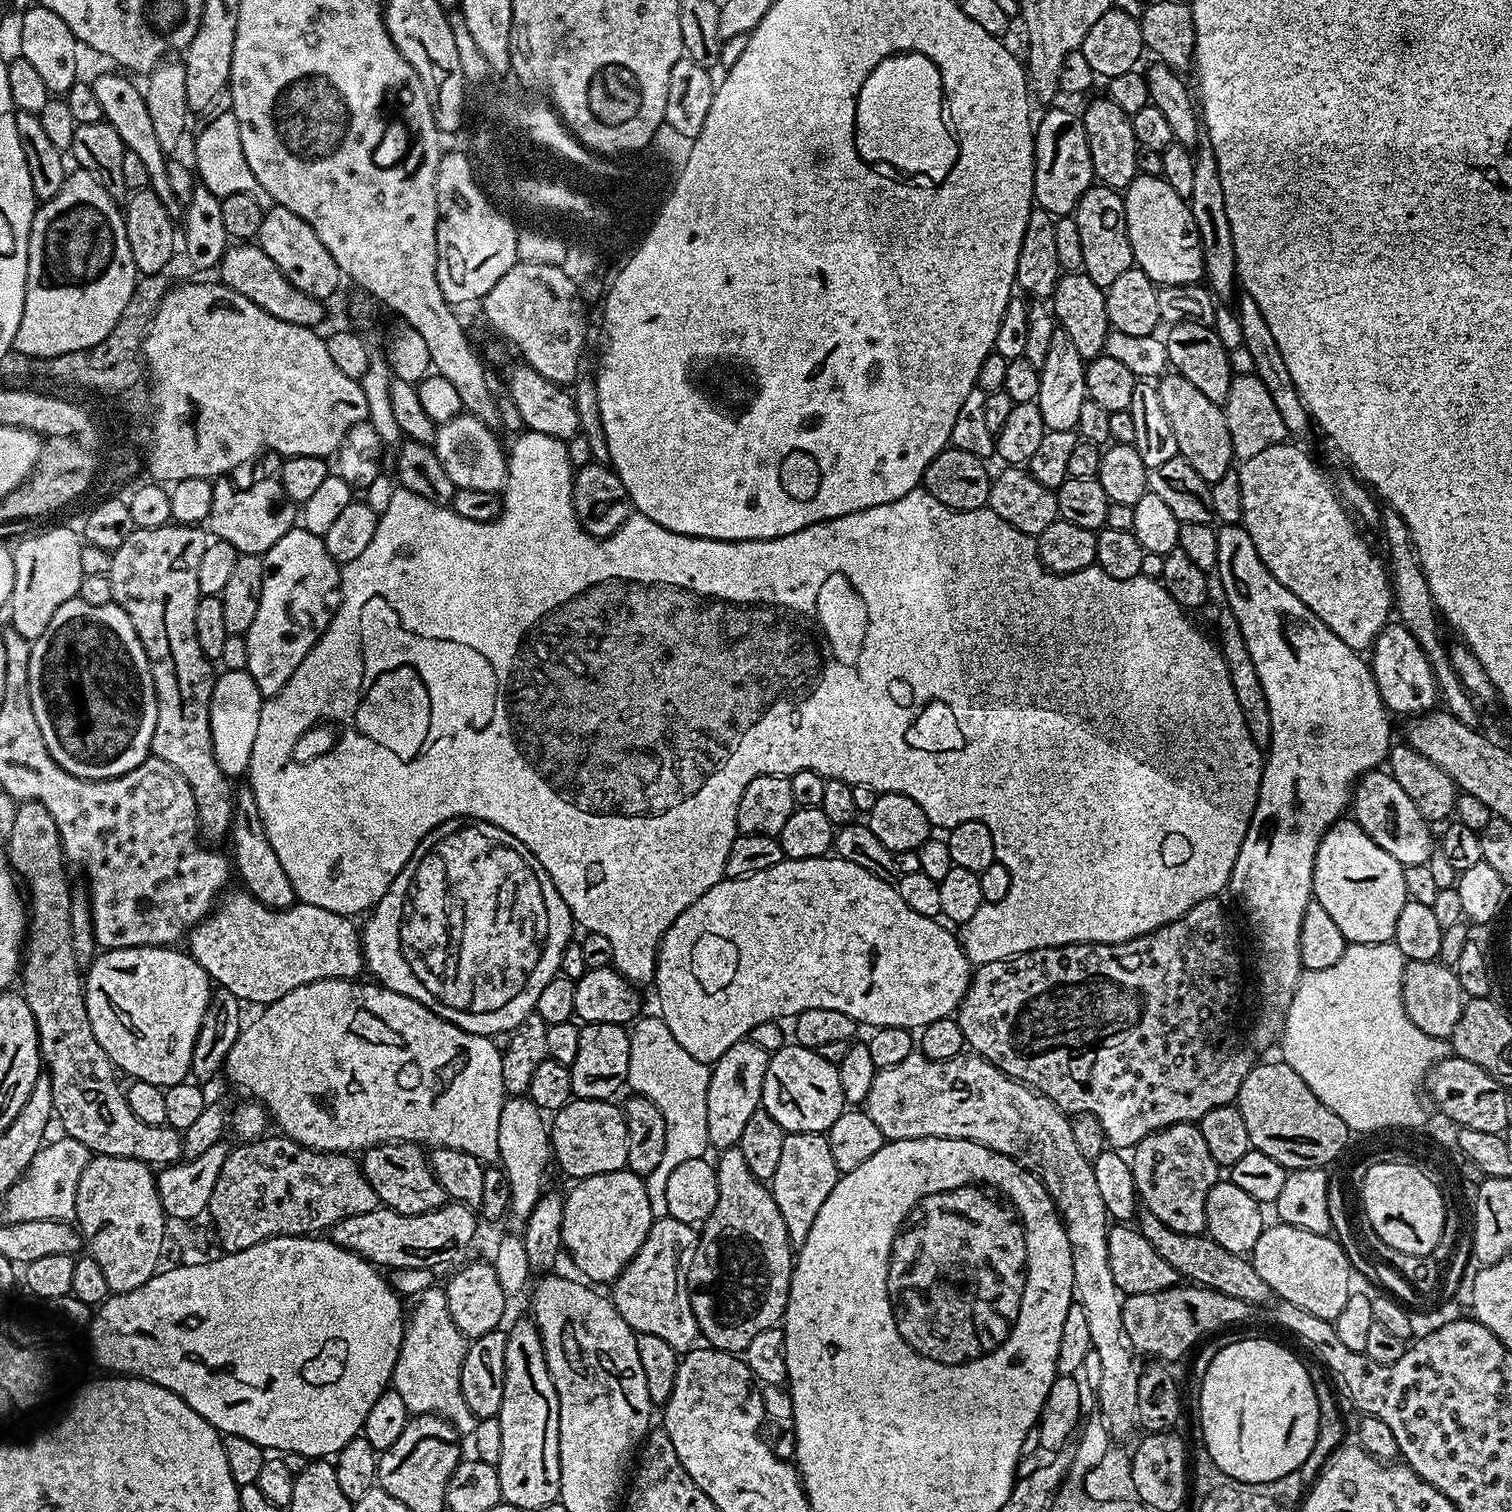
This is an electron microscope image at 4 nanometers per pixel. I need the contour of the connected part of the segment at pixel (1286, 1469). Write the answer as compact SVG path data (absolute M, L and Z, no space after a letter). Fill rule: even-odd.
M1236 1340L1233 1344L1217 1347L1214 1354L1214 1362L1210 1362L1203 1369L1204 1381L1200 1384L1200 1432L1204 1435L1202 1447L1210 1454L1210 1458L1230 1478L1238 1478L1242 1482L1274 1482L1274 1478L1282 1478L1291 1472L1298 1472L1300 1467L1310 1458L1314 1450L1316 1435L1320 1429L1320 1411L1318 1410L1318 1398L1314 1394L1312 1385L1313 1373L1308 1373L1308 1368L1288 1348L1275 1344L1272 1340Z

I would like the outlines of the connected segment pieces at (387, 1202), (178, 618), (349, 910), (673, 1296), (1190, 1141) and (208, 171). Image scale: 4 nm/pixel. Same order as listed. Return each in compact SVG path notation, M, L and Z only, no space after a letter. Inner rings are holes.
M407 1142L376 1144L363 1153L362 1167L366 1182L374 1186L377 1201L398 1214L426 1214L446 1203L442 1186L438 1178L434 1178L428 1156L421 1145Z
M169 522L163 524L160 528L136 528L130 534L130 538L126 538L126 542L122 542L122 546L118 546L118 550L112 553L112 561L110 562L110 570L108 571L108 581L110 582L110 590L112 591L112 603L117 604L122 610L126 610L126 614L130 618L130 622L134 622L134 630L138 634L138 638L144 647L144 653L148 659L148 665L152 671L152 681L156 687L156 705L158 706L158 718L154 726L154 738L152 739L151 755L155 759L162 762L170 762L170 766L174 766L174 770L178 770L178 774L182 774L182 778L186 778L186 782L190 786L190 790L194 794L194 802L196 803L196 819L199 824L198 832L205 841L220 840L229 835L232 827L232 801L234 799L234 784L229 776L222 770L222 766L218 766L218 762L214 758L214 746L210 738L210 698L212 697L212 685L214 683L213 661L202 654L202 646L198 646L198 634L194 630L194 610L200 601L200 591L198 590L198 566L202 559L202 554L206 550L210 536L203 527L195 524L177 524Z
M527 430L513 440L516 441L512 444L512 452L510 448L507 453L508 479L504 481L502 489L502 507L499 516L490 522L470 522L452 511L451 507L440 507L408 489L397 487L396 493L390 498L390 506L379 513L370 546L366 546L366 550L362 550L354 562L343 565L340 574L340 605L328 629L320 636L320 641L310 650L310 654L302 658L298 670L290 674L290 682L286 682L284 689L265 699L262 714L258 718L258 734L254 738L246 780L254 794L254 802L258 802L258 814L262 814L266 838L270 838L270 846L274 846L274 854L278 854L278 862L282 862L282 870L286 870L286 878L290 878L290 886L299 903L322 906L322 910L334 910L334 914L359 917L359 912L364 914L375 908L382 894L390 890L390 882L398 878L402 866L406 866L418 842L422 842L426 834L447 820L485 820L488 824L506 830L506 834L514 834L514 838L518 838L518 842L522 842L522 846L526 846L530 854L538 858L546 874L550 874L558 894L572 912L573 921L579 927L581 924L584 932L604 935L614 949L614 968L633 984L643 986L656 975L656 950L674 918L678 918L686 906L698 902L698 898L702 898L710 886L725 879L726 854L730 854L730 846L738 835L736 815L742 790L746 790L746 786L750 786L750 782L759 776L789 777L803 768L814 770L829 780L870 786L877 794L906 794L906 798L914 798L914 802L922 806L922 814L926 814L933 829L947 830L962 822L980 820L990 830L990 834L994 834L996 859L1002 866L1006 866L1006 870L1010 870L1010 891L1006 893L1006 898L1002 898L1002 902L982 905L974 913L974 918L970 918L970 922L959 925L959 942L968 955L968 963L973 966L1011 960L1019 952L1033 952L1039 948L1053 948L1063 944L1121 944L1182 918L1191 908L1198 906L1198 902L1219 897L1219 892L1223 893L1227 889L1228 879L1234 870L1234 858L1238 858L1238 850L1242 850L1242 838L1246 838L1246 830L1254 814L1260 785L1262 749L1254 742L1250 730L1246 730L1246 718L1242 718L1238 694L1234 694L1228 667L1217 641L1213 637L1211 640L1188 617L1191 615L1178 602L1174 602L1174 598L1170 598L1159 579L1152 580L1141 575L1134 578L1110 578L1106 570L1095 566L1078 570L1074 574L1055 576L1042 566L1036 553L1035 539L1022 534L1022 530L1014 530L1010 522L1002 522L1002 518L998 518L998 514L994 514L991 508L985 506L978 510L955 512L952 508L942 506L942 502L924 491L923 487L914 489L894 502L870 506L866 510L858 510L833 520L823 520L821 524L806 526L794 534L773 540L702 540L699 536L683 536L658 526L658 522L646 518L638 511L633 511L614 535L597 538L580 525L574 514L571 503L574 469L568 462L567 443L553 436Z
M668 1215L660 1220L653 1219L650 1234L646 1234L646 1242L634 1254L620 1277L611 1285L610 1299L613 1306L622 1314L624 1321L637 1334L655 1334L662 1342L674 1346L678 1354L691 1352L697 1347L700 1328L694 1318L694 1310L688 1301L688 1289L676 1273L676 1244L684 1248L688 1240L695 1241L698 1232L686 1222L676 1221Z
M1175 1124L1142 1138L1142 1142L1131 1149L1130 1163L1137 1197L1154 1212L1159 1221L1164 1222L1170 1230L1184 1235L1198 1235L1205 1231L1206 1196L1217 1182L1218 1166L1214 1158L1210 1158L1210 1150L1196 1124Z
M224 110L221 116L214 117L201 130L200 137L196 140L196 164L194 163L194 172L198 177L199 183L203 187L205 184L216 195L216 198L223 198L232 194L246 194L254 198L255 202L258 202L258 206L264 210L273 207L270 194L266 194L266 190L262 190L258 178L254 178L254 170L250 170L250 166L246 163L246 154L242 154L242 134L238 134L238 122L231 110Z

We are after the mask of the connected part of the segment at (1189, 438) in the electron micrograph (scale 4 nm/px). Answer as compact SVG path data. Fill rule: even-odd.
M1165 374L1159 377L1156 384L1158 398L1162 401L1162 410L1166 410L1166 418L1170 418L1170 426L1174 429L1174 438L1178 438L1178 450L1208 485L1218 482L1222 474L1233 467L1232 443L1230 430L1226 430L1224 409L1220 404L1210 402L1198 386L1186 382L1186 378L1175 374Z

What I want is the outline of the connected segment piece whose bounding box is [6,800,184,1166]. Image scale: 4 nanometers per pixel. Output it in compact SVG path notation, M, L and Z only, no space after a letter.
M42 802L17 803L6 855L26 893L28 927L18 984L30 1014L34 1014L40 1058L50 1078L50 1090L54 1090L54 1116L64 1127L63 1135L82 1142L97 1156L134 1158L149 1166L177 1163L183 1157L183 1135L175 1128L147 1125L130 1110L125 1089L116 1081L118 1069L94 1038L84 1005L82 970L74 962L74 938L70 934L70 865L64 859L58 826Z

